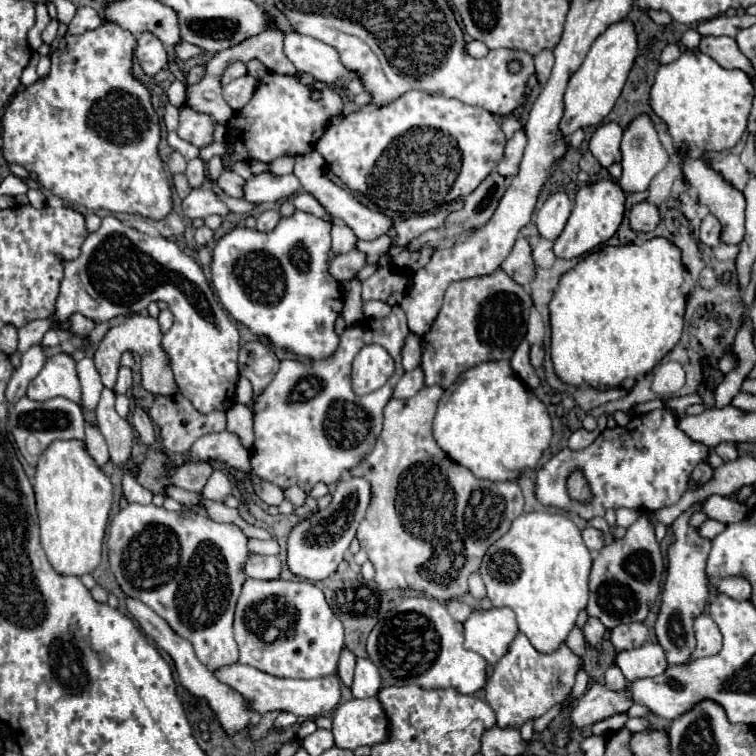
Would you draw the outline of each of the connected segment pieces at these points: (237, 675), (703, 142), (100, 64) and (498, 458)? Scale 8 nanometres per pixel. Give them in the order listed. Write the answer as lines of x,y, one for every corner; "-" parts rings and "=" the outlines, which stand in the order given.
230,664
230,666
222,666
222,668
214,670
214,676
222,684
226,684
234,692
238,692
246,700
250,710
260,712
260,714
264,714
268,710
286,710
296,716
312,718
312,716
332,712
340,700
340,680
336,674
330,674
324,678
312,678
312,680
290,680
290,678
274,678
252,666
=
682,52
672,64
662,64
650,90
652,110
668,124
676,148
696,144
706,152
732,148
744,134
752,108
754,84
742,70
726,70
702,52
=
104,22
100,28
96,30
88,30
80,36
72,36
72,34
66,34
62,40
58,40
56,48
52,50
50,54
50,60
52,60
52,68
48,72
46,78
38,78
32,86
28,88
22,88
14,94
14,98
10,100
10,104
6,106
4,110
4,116
2,116
2,136
4,136
4,144
2,144
2,154
8,162
16,162
20,166
24,166
28,172
34,172
38,174
38,182
42,188
50,190
52,194
68,200
70,204
80,204
80,206
86,206
90,210
98,210
98,208
104,208
104,210
110,210
110,212
130,212
130,214
140,214
140,216
146,216
146,218
152,218
152,220
160,220
164,218
170,210
172,210
172,192
170,192
170,181
162,160
158,156
158,142
160,142
160,118
152,106
152,98
150,98
150,92
148,88
136,80
132,76
132,60
134,60
134,48
136,48
136,36
122,30
118,24
112,24
112,22
=
488,360
466,370
450,388
444,390
434,418
434,438
438,446
458,464
466,466
478,478
516,480
526,468
534,468
542,452
550,446
552,420
546,406
510,368
508,360

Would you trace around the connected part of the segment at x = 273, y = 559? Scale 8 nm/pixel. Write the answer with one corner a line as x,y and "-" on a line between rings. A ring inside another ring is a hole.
252,554
244,566
246,576
260,578
260,580
272,580
280,574
280,560
278,556
260,556

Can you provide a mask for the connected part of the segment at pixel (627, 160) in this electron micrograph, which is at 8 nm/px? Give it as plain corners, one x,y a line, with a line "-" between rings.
640,114
634,118
626,128
624,128
624,138
622,138
622,178
620,186
624,192
644,192
650,184
650,180
666,168
668,164
668,152
662,148
658,134
654,130
654,124
648,114

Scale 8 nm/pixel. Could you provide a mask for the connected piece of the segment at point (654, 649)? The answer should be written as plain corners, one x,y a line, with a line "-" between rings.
646,642
642,648
626,650
616,654
616,666
622,670
628,682
634,682
638,678
646,676
658,676
666,670
668,662
664,658
664,650
658,642

